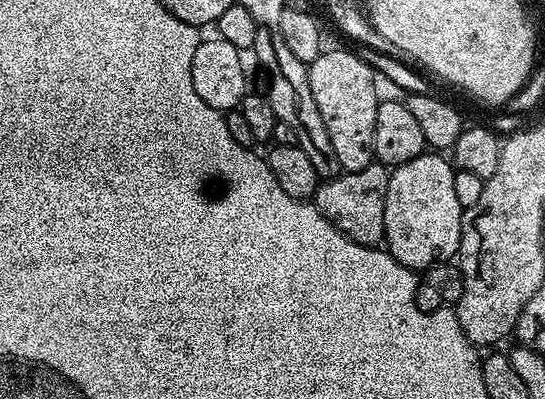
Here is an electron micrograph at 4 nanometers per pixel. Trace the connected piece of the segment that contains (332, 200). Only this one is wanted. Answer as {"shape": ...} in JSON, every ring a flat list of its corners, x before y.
{"shape":[[371,162,367,169,358,171,346,171,338,173,333,179,327,179,317,184,311,202,351,241,359,245,376,247,385,238,385,226,383,225,383,205,387,201,387,181,390,168,379,162]]}

